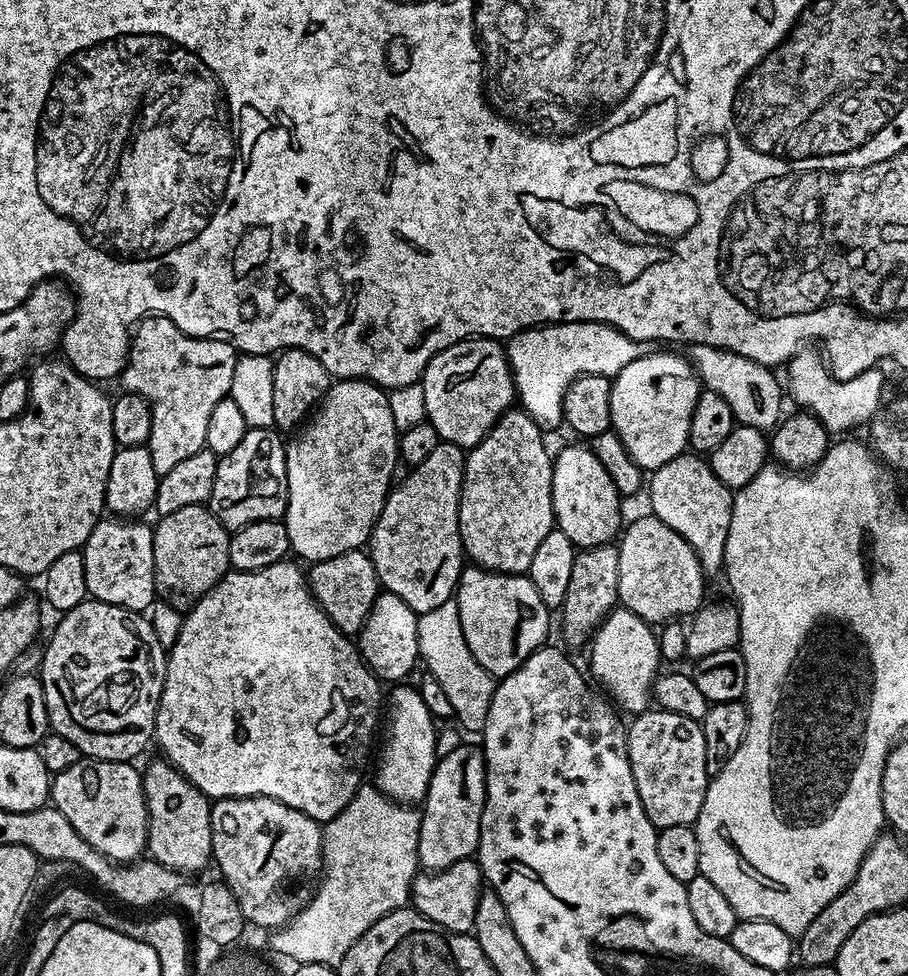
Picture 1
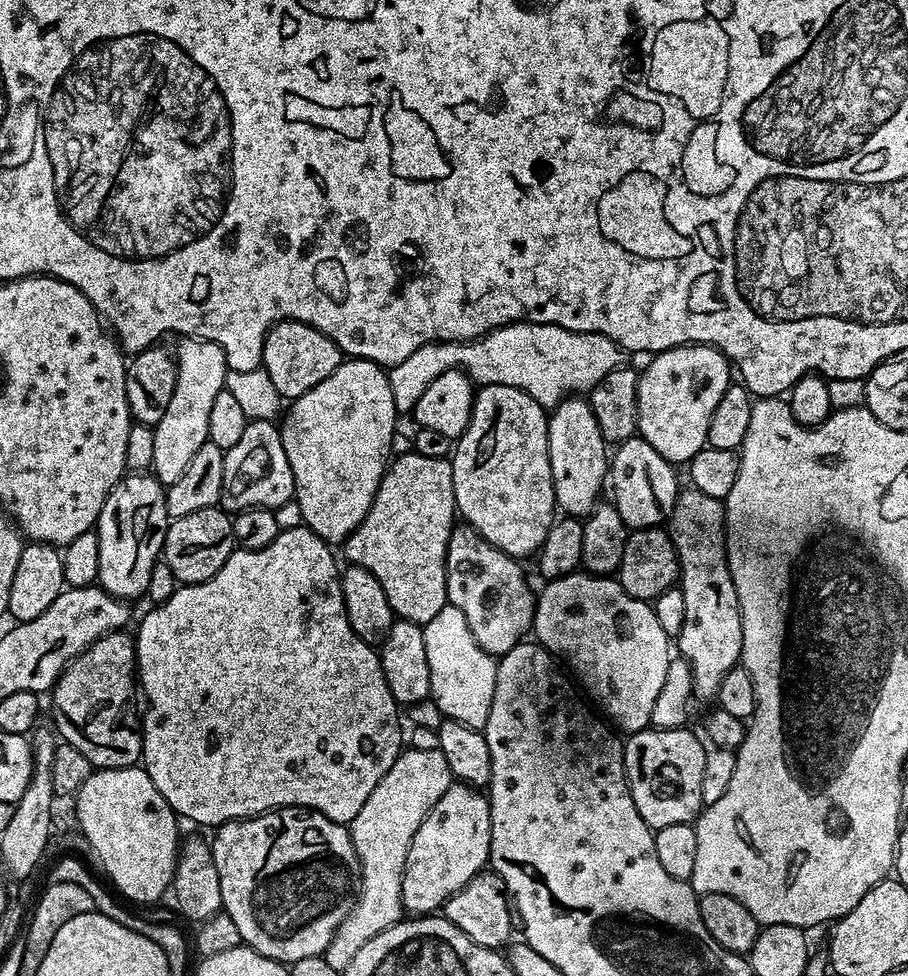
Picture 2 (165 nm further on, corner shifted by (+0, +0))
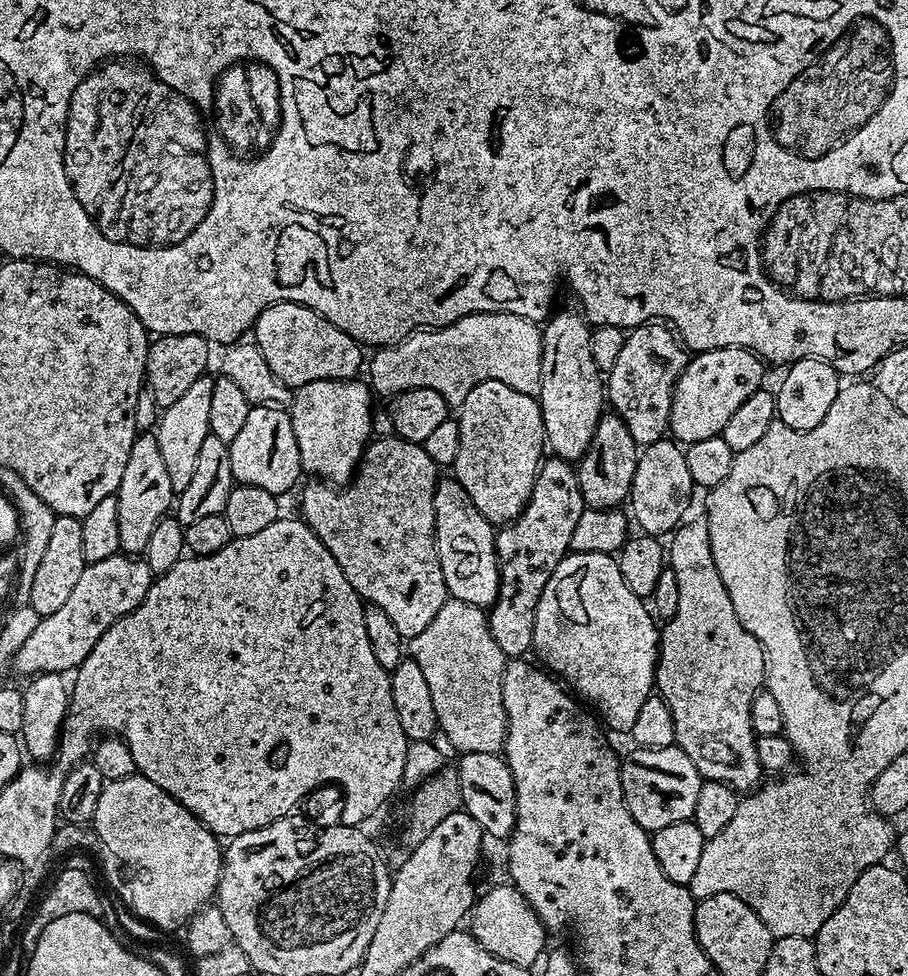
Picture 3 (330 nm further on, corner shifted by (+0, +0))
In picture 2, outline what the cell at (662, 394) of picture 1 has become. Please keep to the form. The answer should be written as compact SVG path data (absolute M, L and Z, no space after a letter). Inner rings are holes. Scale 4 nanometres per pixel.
M682 344L679 348L657 352L649 360L652 361L645 366L644 372L642 368L636 382L638 435L650 442L650 446L654 446L654 450L658 450L658 454L662 454L662 458L666 458L673 466L687 465L694 458L694 454L702 451L708 443L710 417L714 414L714 406L718 406L730 383L730 361L723 352L713 348L711 344Z

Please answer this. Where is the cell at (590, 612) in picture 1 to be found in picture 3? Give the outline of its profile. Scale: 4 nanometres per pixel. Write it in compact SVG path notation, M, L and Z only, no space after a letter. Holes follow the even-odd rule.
M615 414L601 415L594 438L590 438L590 446L576 468L585 505L589 508L620 508L623 500L625 503L632 494L637 455L638 446L634 438L630 438L626 422L622 422L622 418Z

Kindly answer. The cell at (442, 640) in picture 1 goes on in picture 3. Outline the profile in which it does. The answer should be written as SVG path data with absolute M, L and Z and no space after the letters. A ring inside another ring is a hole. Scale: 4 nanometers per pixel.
M449 598L434 614L434 622L422 630L422 634L411 637L410 658L418 662L434 697L434 714L439 731L457 748L457 753L477 752L478 754L499 753L504 746L508 719L502 702L502 678L506 657L498 650L498 642L488 629L485 609Z

